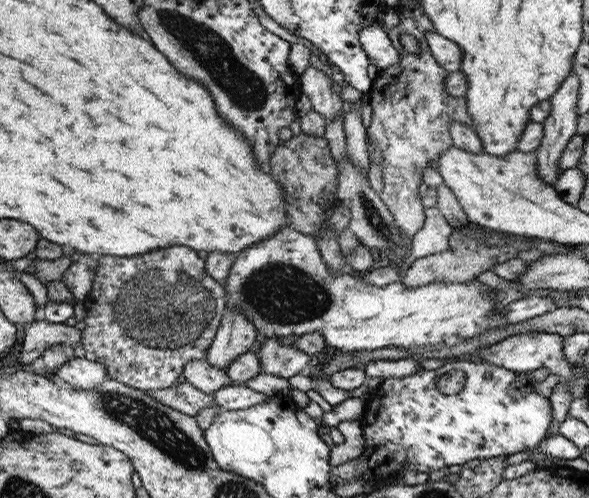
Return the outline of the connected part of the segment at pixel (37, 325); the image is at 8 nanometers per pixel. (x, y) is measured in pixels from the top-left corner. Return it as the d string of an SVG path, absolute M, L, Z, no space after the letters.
M40 316L36 318L36 321L32 321L25 327L18 362L20 364L30 364L37 358L42 357L44 351L52 345L66 343L75 346L78 342L83 344L81 330L64 323L44 321Z

